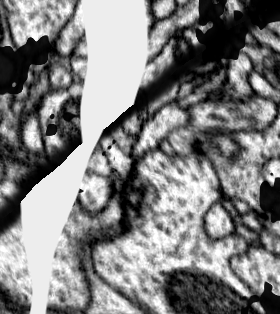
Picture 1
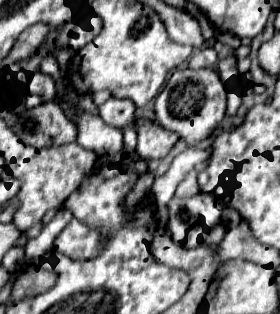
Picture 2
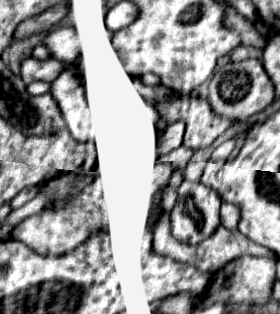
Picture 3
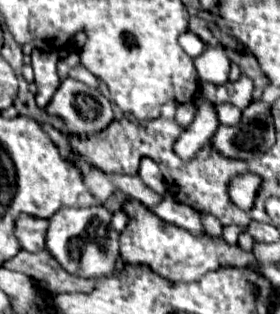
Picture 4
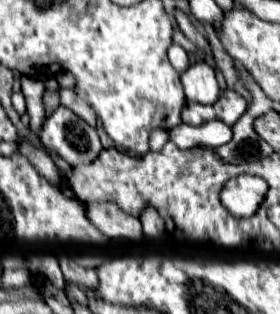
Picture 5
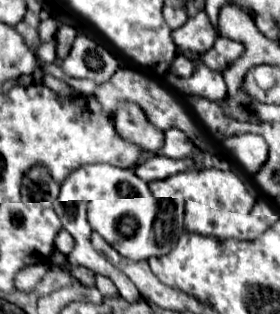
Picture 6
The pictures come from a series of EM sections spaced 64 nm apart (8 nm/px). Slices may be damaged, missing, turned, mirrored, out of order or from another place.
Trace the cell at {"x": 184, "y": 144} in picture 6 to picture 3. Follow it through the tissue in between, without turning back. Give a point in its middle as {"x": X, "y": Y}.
{"x": 172, "y": 138}

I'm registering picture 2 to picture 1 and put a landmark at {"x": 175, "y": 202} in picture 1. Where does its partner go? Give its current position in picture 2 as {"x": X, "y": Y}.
{"x": 120, "y": 215}

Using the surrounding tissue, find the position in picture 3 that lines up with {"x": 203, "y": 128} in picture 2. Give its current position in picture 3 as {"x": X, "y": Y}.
{"x": 244, "y": 120}

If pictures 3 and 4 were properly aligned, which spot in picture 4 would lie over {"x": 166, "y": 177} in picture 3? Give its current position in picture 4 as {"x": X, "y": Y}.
{"x": 125, "y": 207}

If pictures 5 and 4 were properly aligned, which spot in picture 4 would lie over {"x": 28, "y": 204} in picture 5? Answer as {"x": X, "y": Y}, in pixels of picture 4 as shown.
{"x": 32, "y": 162}

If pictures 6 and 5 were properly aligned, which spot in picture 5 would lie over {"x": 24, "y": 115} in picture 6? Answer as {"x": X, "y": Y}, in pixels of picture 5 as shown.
{"x": 7, "y": 185}

